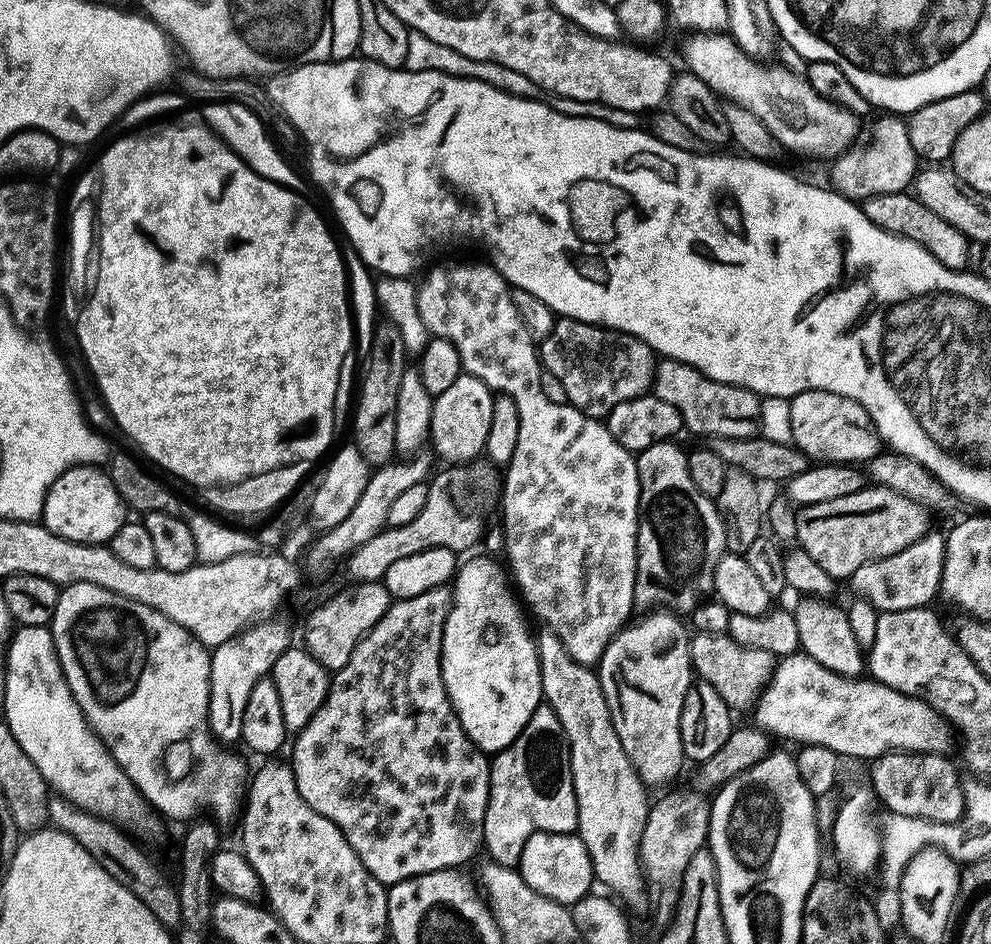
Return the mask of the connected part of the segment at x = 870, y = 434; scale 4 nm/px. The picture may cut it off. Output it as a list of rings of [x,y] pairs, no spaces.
[[[808,388],[791,397],[789,414],[791,443],[813,461],[856,466],[859,465],[859,460],[870,459],[875,454],[876,447],[881,447],[882,442],[876,434],[876,427],[866,410],[861,404],[842,394]]]

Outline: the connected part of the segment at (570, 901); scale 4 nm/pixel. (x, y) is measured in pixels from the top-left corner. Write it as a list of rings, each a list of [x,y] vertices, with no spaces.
[[[571,832],[534,833],[524,844],[518,871],[535,892],[565,906],[577,904],[583,896],[593,891],[590,854],[582,838]]]

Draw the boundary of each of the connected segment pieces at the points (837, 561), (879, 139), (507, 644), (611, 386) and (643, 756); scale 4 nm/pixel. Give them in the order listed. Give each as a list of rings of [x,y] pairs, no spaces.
[[[865,486],[854,494],[846,494],[846,498],[810,504],[797,511],[795,543],[833,578],[851,578],[858,566],[898,554],[929,531],[929,509],[915,504],[892,488],[879,487]]]
[[[880,114],[880,117],[868,128],[868,137],[859,144],[853,143],[848,151],[831,161],[831,187],[845,199],[853,202],[863,202],[874,194],[890,194],[891,192],[905,191],[915,181],[918,171],[918,157],[914,146],[910,142],[907,123],[896,114]]]
[[[476,556],[465,564],[463,561],[458,568],[457,582],[440,651],[444,689],[448,691],[452,711],[464,727],[464,733],[481,752],[495,754],[512,745],[514,738],[518,738],[518,734],[526,726],[526,722],[530,722],[530,714],[534,714],[534,710],[542,702],[540,655],[536,653],[534,632],[528,629],[528,624],[524,621],[525,609],[521,601],[514,595],[510,584],[508,589],[503,574],[490,557]]]
[[[557,319],[554,330],[539,341],[538,355],[543,371],[554,374],[566,389],[566,398],[583,416],[607,417],[618,402],[645,395],[652,387],[657,353],[646,341],[617,328],[587,324],[581,320]]]
[[[660,611],[664,612],[652,612],[641,620],[633,619],[625,623],[620,631],[613,635],[612,641],[608,643],[598,661],[602,694],[612,715],[614,730],[622,742],[622,750],[626,750],[626,758],[630,758],[632,768],[648,786],[664,784],[667,780],[674,779],[679,774],[680,767],[686,764],[682,750],[680,719],[684,699],[694,683],[689,629],[686,624],[684,629],[684,624],[680,621],[683,619],[675,611]]]

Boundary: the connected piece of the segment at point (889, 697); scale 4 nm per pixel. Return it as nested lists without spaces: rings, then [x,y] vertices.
[[[793,654],[791,656],[785,656],[777,663],[771,679],[768,681],[766,687],[760,692],[758,699],[755,701],[754,709],[756,708],[756,721],[754,721],[755,727],[765,734],[771,734],[773,737],[781,736],[784,740],[797,740],[797,745],[803,746],[806,744],[813,744],[814,746],[826,746],[830,750],[834,750],[837,756],[841,758],[847,758],[847,756],[857,756],[860,760],[865,762],[871,762],[876,759],[877,756],[886,754],[887,752],[934,752],[937,754],[947,753],[947,749],[950,744],[949,725],[946,723],[944,717],[937,714],[928,704],[925,704],[922,700],[916,700],[913,696],[906,696],[901,692],[898,692],[886,686],[880,684],[876,680],[871,678],[847,678],[834,674],[830,670],[826,670],[826,666],[822,666],[814,658],[805,656],[803,654]]]

